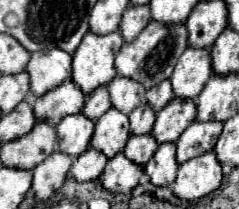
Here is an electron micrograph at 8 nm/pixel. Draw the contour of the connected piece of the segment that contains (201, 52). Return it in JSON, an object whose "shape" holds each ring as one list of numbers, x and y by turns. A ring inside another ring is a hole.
{"shape":[[186,49,170,77,176,99,194,101,206,81,212,77,212,59,208,49]]}

